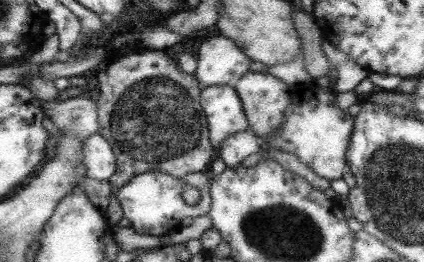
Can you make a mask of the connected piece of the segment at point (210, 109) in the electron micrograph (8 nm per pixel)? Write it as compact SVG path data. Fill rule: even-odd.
M227 84L204 87L204 89L199 91L199 101L200 107L207 119L209 142L214 149L220 147L222 141L228 135L248 130L248 124L246 124L246 118L244 118L244 110L241 108L240 98L236 95L234 88Z

